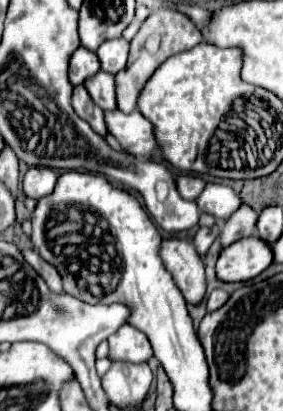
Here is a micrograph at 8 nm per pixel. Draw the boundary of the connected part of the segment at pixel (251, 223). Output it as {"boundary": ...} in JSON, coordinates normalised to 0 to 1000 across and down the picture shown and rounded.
{"boundary":[[[859,496],[845,511],[830,511],[830,521],[816,530],[802,530],[781,555],[781,594],[809,599],[809,594],[837,589],[845,579],[894,574],[908,564],[908,526],[915,521],[873,496]]]}

